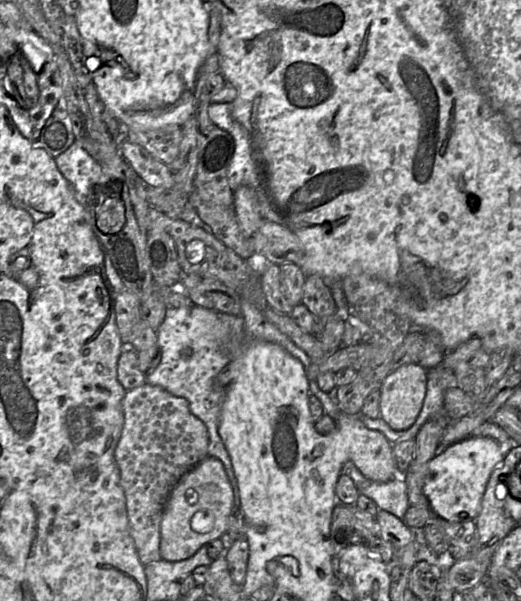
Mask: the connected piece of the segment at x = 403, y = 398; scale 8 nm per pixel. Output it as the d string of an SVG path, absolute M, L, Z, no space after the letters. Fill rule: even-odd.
M408 364L392 370L381 386L380 418L392 429L410 428L422 409L427 389L427 369Z

